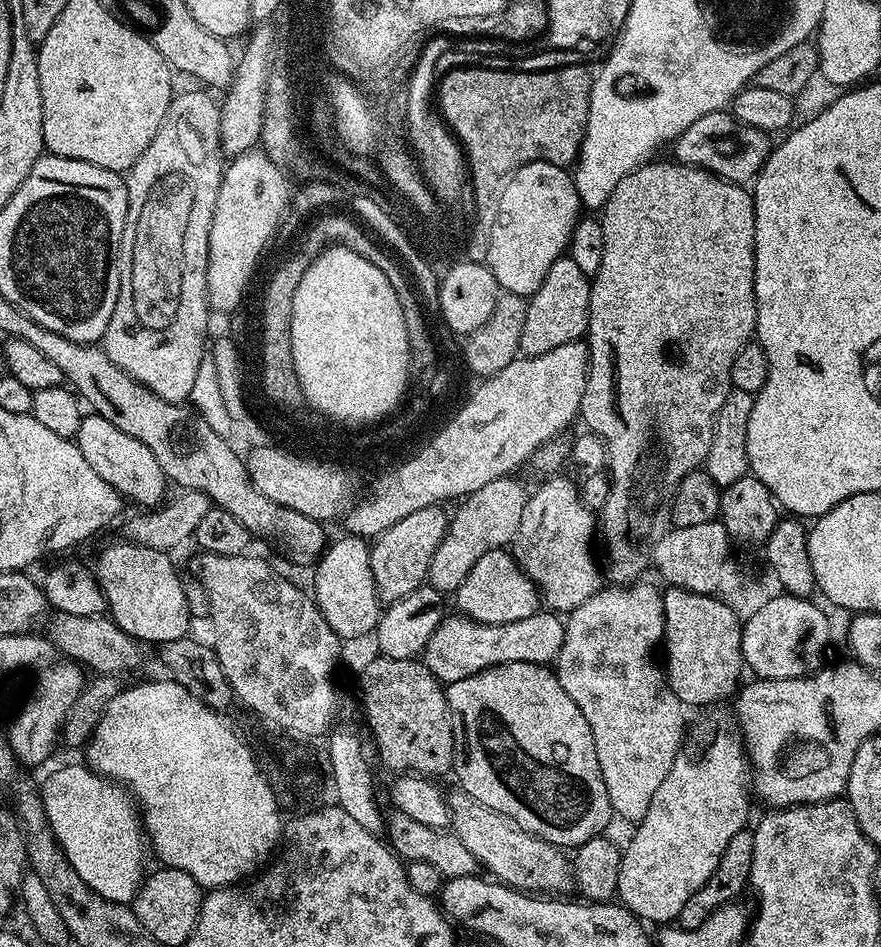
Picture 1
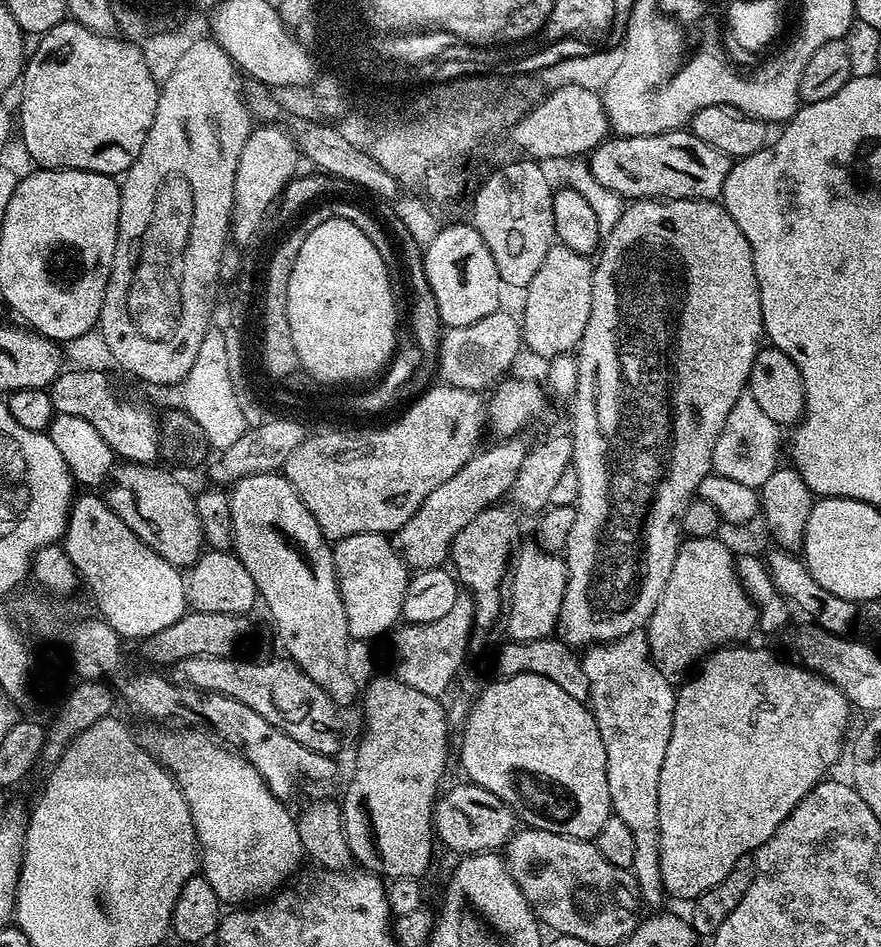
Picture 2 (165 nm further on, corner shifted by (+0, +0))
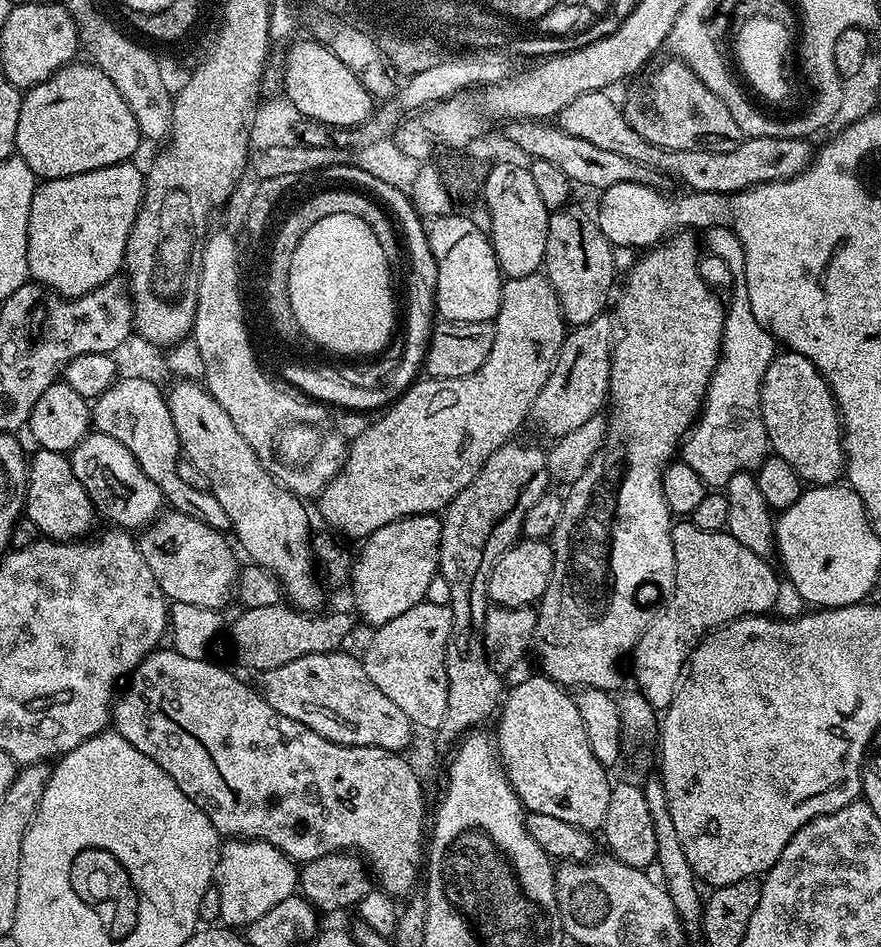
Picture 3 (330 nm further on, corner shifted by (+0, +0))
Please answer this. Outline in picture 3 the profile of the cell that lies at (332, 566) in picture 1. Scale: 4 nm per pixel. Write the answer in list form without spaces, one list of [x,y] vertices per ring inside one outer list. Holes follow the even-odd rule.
[[[439,515],[407,516],[374,530],[359,545],[360,553],[350,564],[350,580],[352,576],[352,600],[366,623],[385,624],[398,614],[406,614],[410,606],[425,603],[426,586],[430,586],[440,567],[441,534]]]

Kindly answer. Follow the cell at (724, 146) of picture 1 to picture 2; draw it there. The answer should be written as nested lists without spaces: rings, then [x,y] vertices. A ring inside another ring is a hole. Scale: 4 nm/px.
[[[673,130],[649,136],[616,136],[593,148],[586,160],[594,178],[606,190],[614,190],[625,201],[634,200],[716,200],[724,191],[726,174],[733,161],[722,150],[702,142],[690,130]]]

